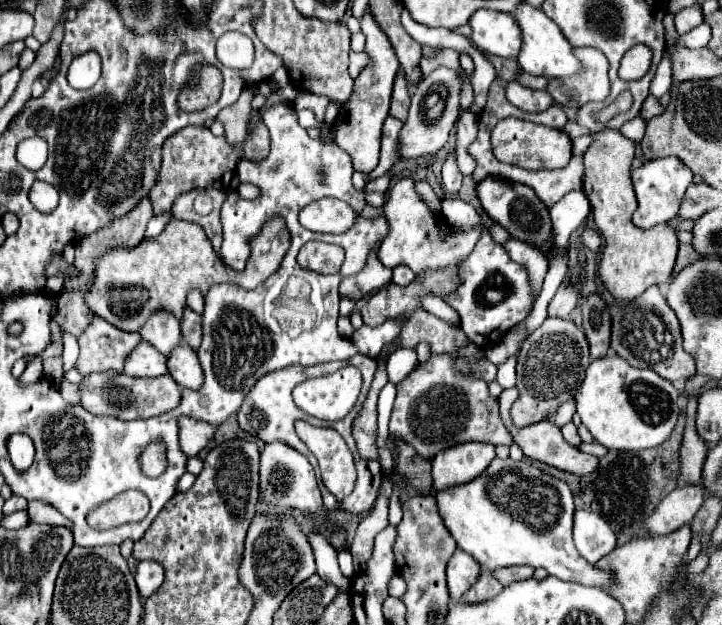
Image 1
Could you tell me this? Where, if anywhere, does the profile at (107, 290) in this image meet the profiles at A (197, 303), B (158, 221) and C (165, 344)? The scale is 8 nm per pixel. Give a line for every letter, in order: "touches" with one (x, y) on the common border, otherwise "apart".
A: touches (192, 289)
B: touches (160, 231)
C: touches (154, 311)

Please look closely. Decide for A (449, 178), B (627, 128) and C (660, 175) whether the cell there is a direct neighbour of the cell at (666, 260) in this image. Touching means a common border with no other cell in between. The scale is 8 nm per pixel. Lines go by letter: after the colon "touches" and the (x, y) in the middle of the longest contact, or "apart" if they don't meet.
A: apart
B: touches (627, 137)
C: touches (636, 207)

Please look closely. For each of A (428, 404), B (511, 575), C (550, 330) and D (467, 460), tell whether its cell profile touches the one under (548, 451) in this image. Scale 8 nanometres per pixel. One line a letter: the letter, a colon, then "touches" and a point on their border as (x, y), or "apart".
A: touches (503, 421)
B: apart
C: touches (510, 411)
D: apart

